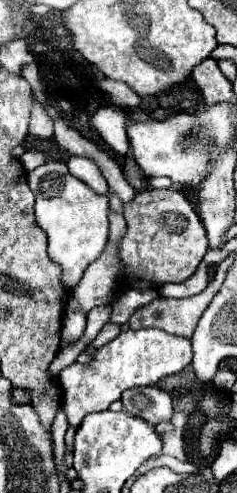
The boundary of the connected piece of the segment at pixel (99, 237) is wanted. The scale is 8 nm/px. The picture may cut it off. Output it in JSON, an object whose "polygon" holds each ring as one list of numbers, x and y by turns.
{"polygon":[[46,162,28,172,30,190,36,196,36,224,48,234,48,256,62,268,62,284,74,290,88,264,92,264,108,242,108,196,96,194,74,178,64,162]]}

